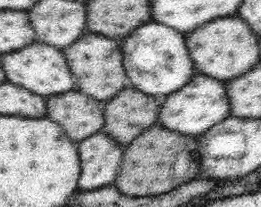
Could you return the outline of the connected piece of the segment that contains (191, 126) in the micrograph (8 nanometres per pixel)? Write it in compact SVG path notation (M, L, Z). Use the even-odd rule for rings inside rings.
M196 73L183 88L161 99L158 124L181 135L199 138L214 124L223 122L230 116L230 102L225 84L223 80Z

